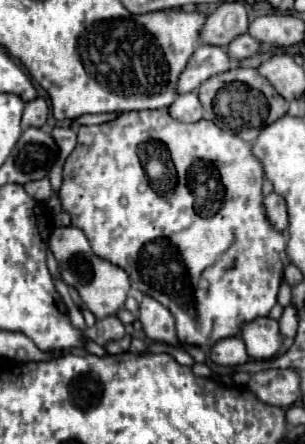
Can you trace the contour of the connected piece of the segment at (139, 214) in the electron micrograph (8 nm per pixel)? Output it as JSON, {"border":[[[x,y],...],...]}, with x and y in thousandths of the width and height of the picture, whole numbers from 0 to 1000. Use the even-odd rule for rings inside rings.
{"border":[[[436,248],[436,252],[403,252],[390,266],[364,275],[338,275],[318,284],[259,284],[252,297],[252,329],[226,347],[213,374],[207,374],[207,419],[193,428],[193,446],[207,459],[207,473],[233,482],[233,500],[246,514],[266,514],[279,532],[298,545],[305,568],[357,586],[364,595],[403,604],[423,617],[430,644],[443,653],[462,653],[469,662],[521,676],[574,716],[580,734],[580,757],[593,770],[620,770],[659,784],[692,784],[711,766],[751,761],[751,757],[784,757],[790,730],[797,725],[830,725],[836,716],[882,712],[882,698],[908,680],[908,653],[928,635],[928,608],[948,599],[948,577],[941,577],[941,532],[928,523],[908,523],[889,500],[869,486],[869,464],[862,464],[862,369],[856,360],[830,347],[830,329],[803,315],[790,315],[770,302],[751,297],[718,297],[725,288],[711,279],[692,279],[692,270],[652,270],[639,279],[607,279],[554,261],[554,252],[534,248]],[[489,356],[521,356],[548,360],[567,369],[567,383],[541,387],[561,396],[528,401],[495,401],[475,383],[475,369]]]}

